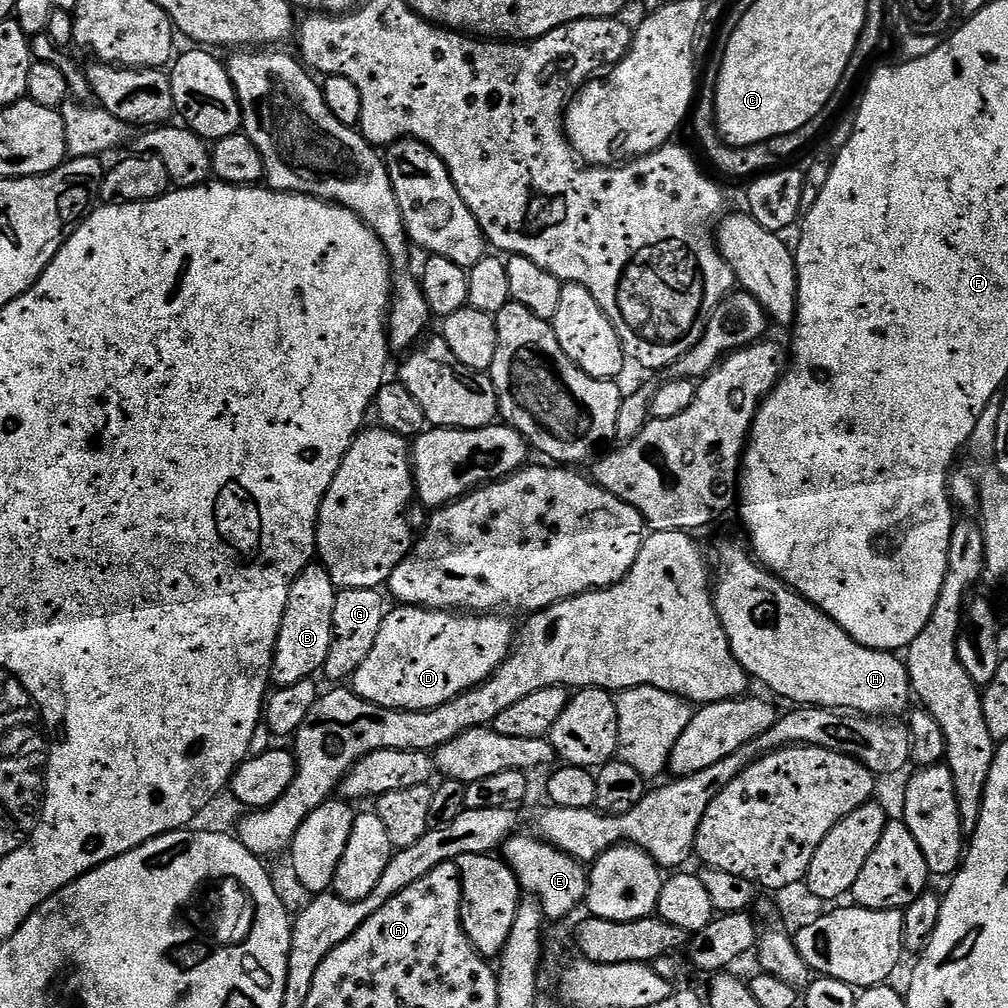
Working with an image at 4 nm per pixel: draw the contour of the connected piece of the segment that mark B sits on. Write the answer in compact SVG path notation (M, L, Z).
M313 562L307 564L294 578L290 586L290 598L286 602L286 614L282 614L282 626L278 630L278 642L276 651L272 658L272 678L271 683L276 688L294 686L294 682L302 682L315 677L324 667L330 654L330 642L332 641L332 627L334 626L334 602L337 594L336 583L330 578L330 574L323 564Z

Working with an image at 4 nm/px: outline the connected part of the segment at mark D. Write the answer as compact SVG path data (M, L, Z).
M396 606L396 609L389 611L382 622L382 630L378 630L378 639L374 641L374 650L370 650L370 655L366 657L366 662L358 666L358 670L353 674L350 681L351 691L356 692L366 702L377 704L383 708L397 708L403 712L424 712L428 708L437 708L446 702L450 702L456 696L461 696L463 692L469 692L472 688L479 688L482 681L488 679L495 673L496 669L508 653L511 652L514 643L514 631L512 624L504 614L461 614L456 610L441 610L439 608L422 608L419 606Z

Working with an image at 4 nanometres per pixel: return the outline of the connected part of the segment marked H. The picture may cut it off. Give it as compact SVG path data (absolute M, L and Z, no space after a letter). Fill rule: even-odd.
M743 539L741 540L742 541L728 540L720 548L720 577L717 575L714 580L714 596L716 599L716 614L715 615L720 619L720 621L722 622L722 626L726 630L726 638L730 642L730 646L732 647L732 653L734 654L734 658L737 660L737 662L739 662L739 664L741 664L742 667L744 667L748 671L749 677L756 679L756 676L757 676L757 678L760 679L761 682L764 683L765 686L768 687L769 690L773 692L773 694L771 693L773 697L781 696L781 698L784 700L792 700L788 702L791 702L793 705L796 705L796 706L807 706L810 708L848 708L850 709L851 712L860 713L861 716L874 716L877 718L896 718L901 715L899 712L905 711L904 713L907 713L909 711L908 696L910 700L910 693L912 692L912 683L910 683L908 680L907 663L905 663L905 661L901 659L899 655L896 655L890 652L879 652L878 650L874 650L873 648L867 648L866 646L862 646L861 644L859 644L859 642L857 642L854 637L852 637L850 634L846 634L846 630L842 630L842 626L838 626L838 622L834 622L833 620L831 620L828 617L828 615L825 614L825 612L820 611L819 608L815 608L814 605L812 605L805 596L799 596L797 592L790 587L789 584L785 584L783 580L778 579L776 575L774 575L772 572L769 572L768 569L765 568L763 564L757 562L754 559L753 553L750 551L749 545L745 543Z

